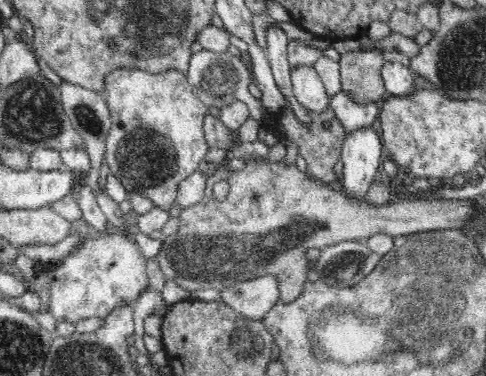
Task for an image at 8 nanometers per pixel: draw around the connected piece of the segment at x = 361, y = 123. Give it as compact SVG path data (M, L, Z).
M342 91L330 96L330 100L330 109L336 113L338 121L346 129L346 134L376 122L380 112L379 102L357 104L349 94Z

